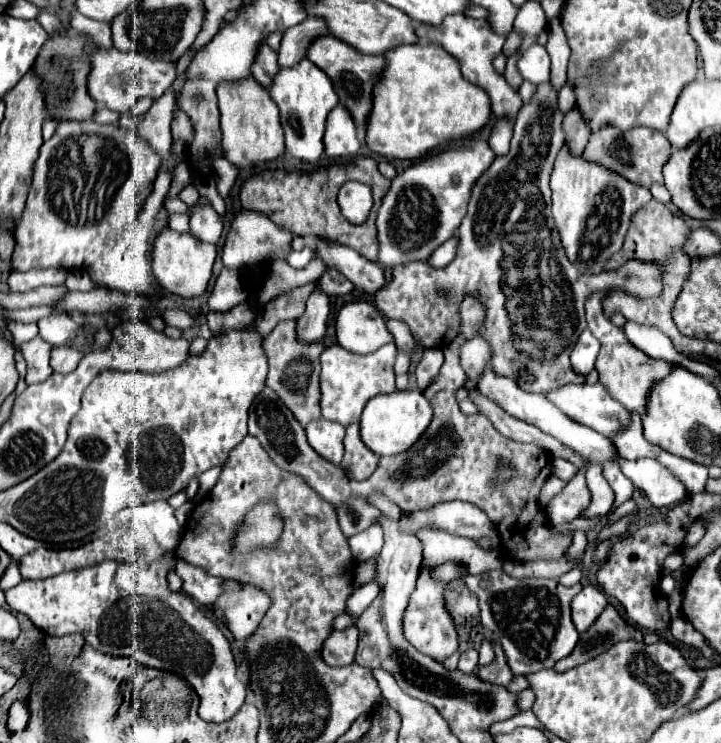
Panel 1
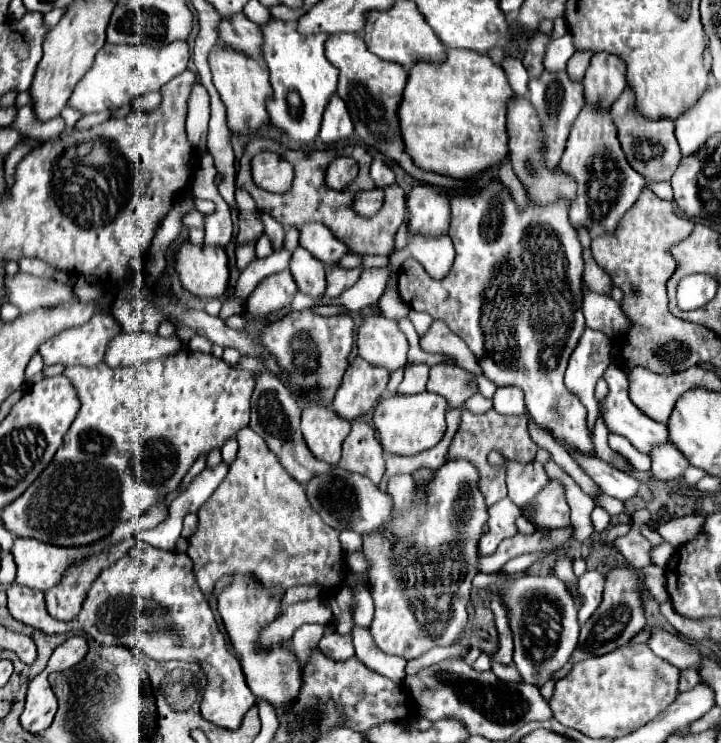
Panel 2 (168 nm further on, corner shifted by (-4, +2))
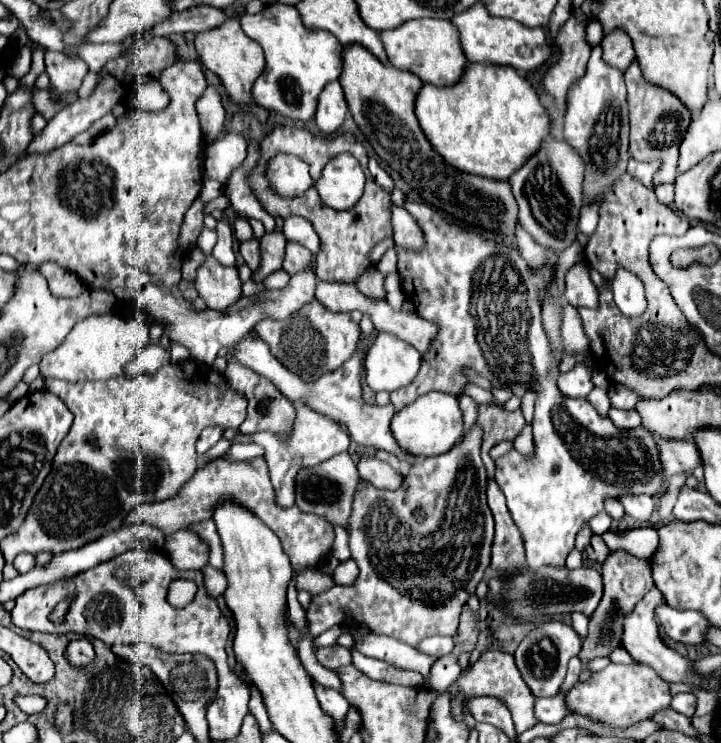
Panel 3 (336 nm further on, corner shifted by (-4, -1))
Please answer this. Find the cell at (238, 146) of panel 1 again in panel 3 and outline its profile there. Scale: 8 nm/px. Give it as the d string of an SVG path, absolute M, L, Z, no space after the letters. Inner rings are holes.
M239 14L229 16L229 20L225 20L225 24L211 28L207 32L197 32L195 34L195 48L197 48L197 54L203 62L203 66L221 78L221 84L225 86L231 100L237 104L249 104L253 82L257 80L261 70L265 68L265 60L263 60L261 46L241 30L239 18L241 18Z

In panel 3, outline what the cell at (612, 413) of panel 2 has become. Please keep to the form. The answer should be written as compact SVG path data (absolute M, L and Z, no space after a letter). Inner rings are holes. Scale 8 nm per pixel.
M655 436L655 440L659 442L659 460L665 478L677 472L693 472L701 466L701 454L693 440L665 440L659 436Z

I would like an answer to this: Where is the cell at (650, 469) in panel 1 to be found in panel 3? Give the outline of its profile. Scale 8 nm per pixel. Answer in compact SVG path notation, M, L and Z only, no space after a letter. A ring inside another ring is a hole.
M611 408L609 418L615 422L619 428L637 428L639 426L639 414L635 410L619 410Z

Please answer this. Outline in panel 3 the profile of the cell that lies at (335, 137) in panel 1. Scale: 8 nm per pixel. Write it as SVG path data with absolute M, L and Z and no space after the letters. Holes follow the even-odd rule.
M335 80L321 90L317 100L315 122L323 134L335 134L347 116L347 102L343 98L343 88Z

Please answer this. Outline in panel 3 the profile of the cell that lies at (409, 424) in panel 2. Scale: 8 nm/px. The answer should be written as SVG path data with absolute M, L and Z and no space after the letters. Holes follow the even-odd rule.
M445 392L423 394L413 404L405 406L401 412L393 416L391 432L397 444L405 452L411 452L417 458L445 454L457 444L457 440L463 434L463 412L459 408L459 398L453 394L445 394Z

